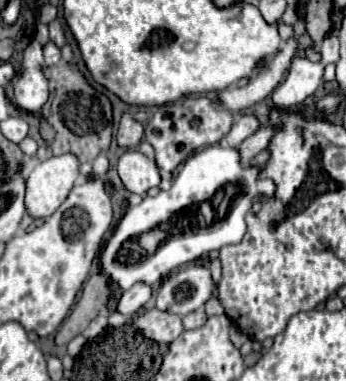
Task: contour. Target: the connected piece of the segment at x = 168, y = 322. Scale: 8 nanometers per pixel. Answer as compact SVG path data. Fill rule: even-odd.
M149 309L137 317L135 327L151 341L169 345L183 333L183 321L179 315L159 311L159 309Z

